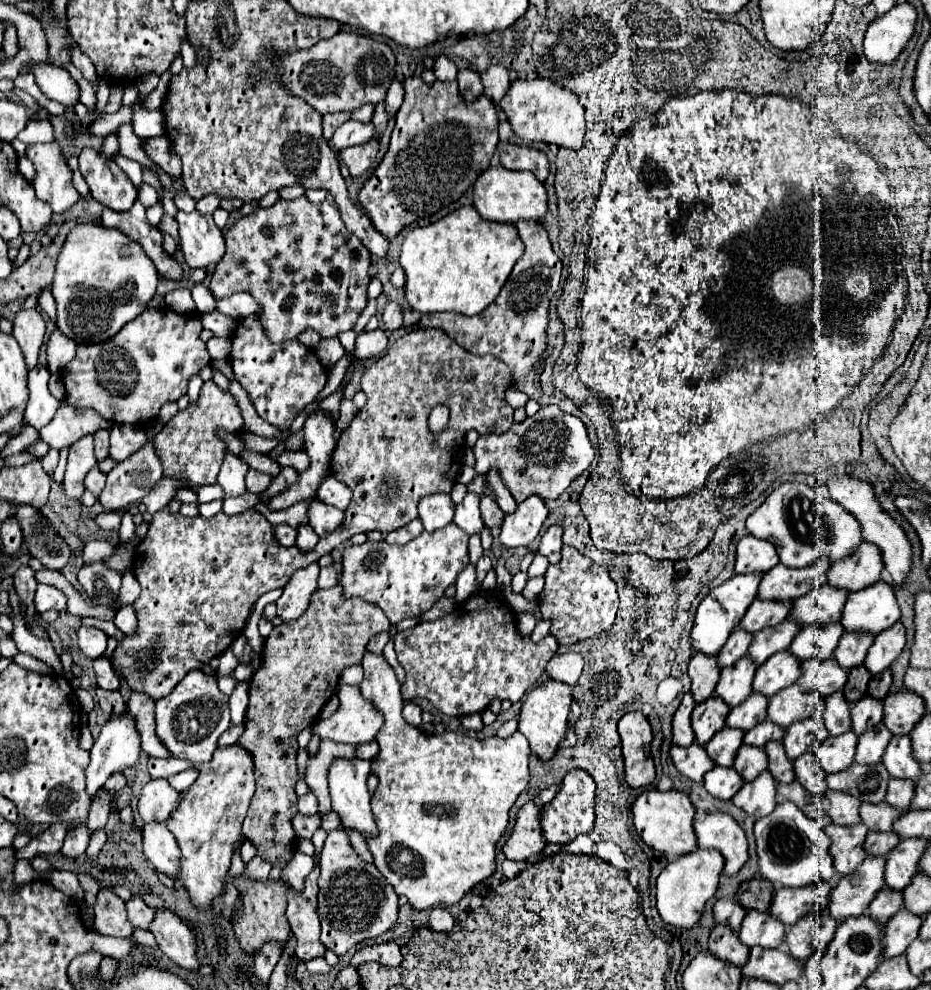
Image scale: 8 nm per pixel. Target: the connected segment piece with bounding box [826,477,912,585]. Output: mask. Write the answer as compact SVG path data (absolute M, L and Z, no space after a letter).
M832 477L832 479L828 479L826 487L830 491L830 499L840 503L844 509L848 509L858 519L858 523L862 527L864 541L874 543L880 549L882 559L884 559L884 567L892 575L892 581L896 585L900 585L906 579L906 573L910 571L910 555L912 555L910 541L906 539L906 533L902 531L902 527L894 519L890 519L888 513L882 511L882 507L878 505L878 501L872 493L870 483L866 483L862 479L854 479L854 477Z

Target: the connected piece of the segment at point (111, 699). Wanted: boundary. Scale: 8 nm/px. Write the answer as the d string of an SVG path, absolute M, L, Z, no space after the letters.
M96 687L96 695L98 695L98 705L106 713L122 713L122 711L126 711L126 703L124 703L120 691L106 691L102 687Z

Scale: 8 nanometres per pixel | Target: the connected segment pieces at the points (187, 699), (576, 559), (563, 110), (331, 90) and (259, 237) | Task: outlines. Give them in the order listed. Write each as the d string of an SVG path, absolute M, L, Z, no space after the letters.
M192 669L170 691L170 695L156 701L156 735L172 757L190 761L196 771L200 771L200 767L212 759L212 753L216 751L216 741L228 727L228 697L218 689L216 679L202 673L200 669Z
M564 545L560 563L550 565L544 579L546 585L540 593L538 607L542 619L552 623L550 635L554 635L560 645L574 645L582 639L598 637L612 627L618 611L618 593L616 583L610 579L606 567L590 561L578 549Z
M536 77L534 81L516 79L504 99L500 101L502 111L506 113L514 133L524 141L544 141L568 149L580 149L584 141L584 107L578 97L564 87L550 83L550 79Z
M340 31L330 39L318 41L310 49L290 53L290 57L282 57L280 59L280 77L282 77L282 83L294 95L302 97L308 105L312 105L316 111L326 115L326 113L336 113L336 111L354 111L366 103L374 103L374 105L380 103L394 79L394 67L396 67L396 59L394 59L392 49L386 43L374 41L366 35Z
M304 195L298 197L298 199L292 199L292 201L286 201L286 199L278 199L272 207L266 207L266 209L256 209L252 211L250 215L246 217L240 217L228 231L226 231L226 259L222 259L222 263L218 263L216 271L212 273L212 279L210 279L210 291L216 299L226 299L234 293L250 293L256 303L262 307L260 313L254 313L254 317L258 319L258 323L262 325L264 333L268 335L268 339L272 343L282 343L282 341L290 341L290 339L298 339L300 333L304 333L306 329L314 329L320 337L336 337L340 335L342 331L348 331L352 329L352 325L356 323L356 317L360 315L360 311L364 309L366 305L366 287L370 283L370 273L368 273L368 267L370 267L370 253L366 251L366 247L360 243L360 239L356 235L350 235L350 231L346 229L346 225L342 223L340 219L340 211L336 205L324 201L324 203L310 203Z

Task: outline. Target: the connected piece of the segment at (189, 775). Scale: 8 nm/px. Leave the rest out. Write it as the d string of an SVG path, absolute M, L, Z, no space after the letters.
M188 769L169 777L167 780L170 785L176 789L176 791L182 793L187 790L192 785L192 783L194 783L198 777L198 774L199 773L195 770Z

